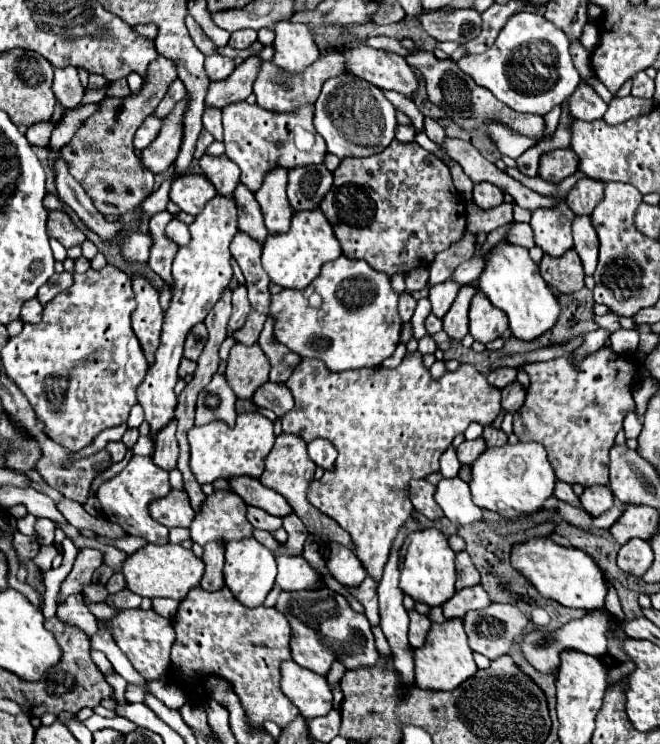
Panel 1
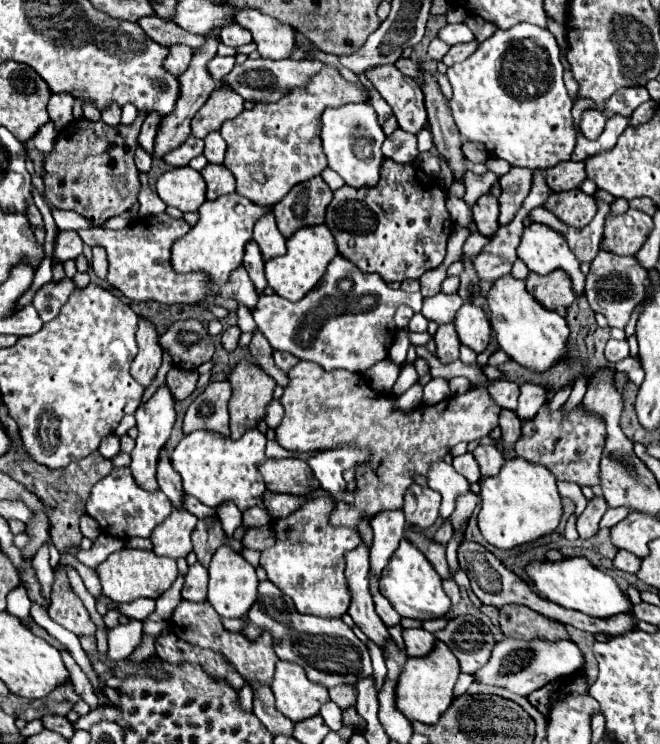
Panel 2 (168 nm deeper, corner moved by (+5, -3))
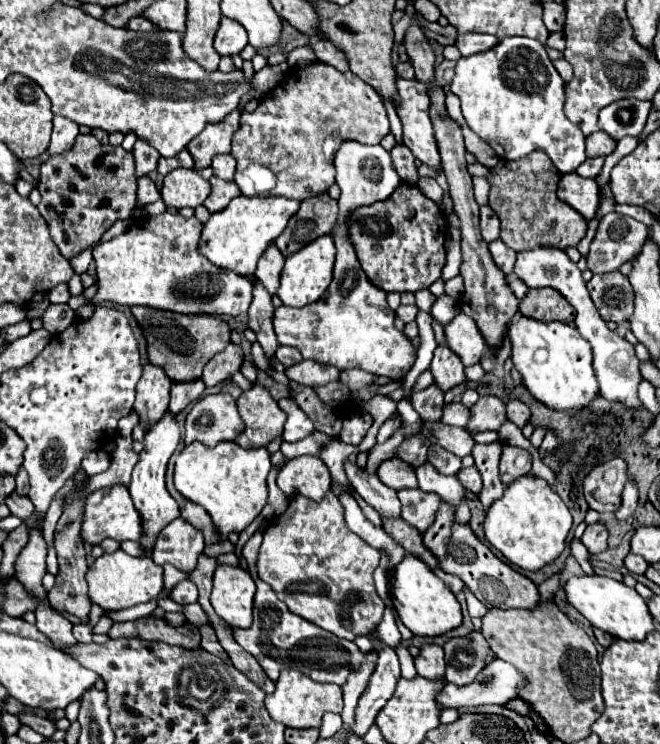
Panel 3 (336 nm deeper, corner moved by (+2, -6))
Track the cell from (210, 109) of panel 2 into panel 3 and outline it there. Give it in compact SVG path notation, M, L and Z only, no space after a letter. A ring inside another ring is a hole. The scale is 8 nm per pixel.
M235 109L221 123L207 125L189 143L189 153L191 153L193 161L195 161L195 171L209 167L211 165L211 159L215 155L229 153L231 151L231 137L239 129L239 117L241 117L241 111Z

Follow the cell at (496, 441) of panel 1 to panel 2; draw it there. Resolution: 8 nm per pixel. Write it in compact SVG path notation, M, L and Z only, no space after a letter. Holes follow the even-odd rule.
M482 444L476 446L474 458L480 464L482 476L494 476L500 470L500 466L504 464L502 452L498 452L494 446L482 446Z

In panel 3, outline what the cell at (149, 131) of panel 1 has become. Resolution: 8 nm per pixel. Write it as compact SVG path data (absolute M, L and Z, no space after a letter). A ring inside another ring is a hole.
M141 177L141 179L139 179L139 189L137 189L137 207L135 207L135 211L133 211L133 217L135 217L135 219L141 217L145 205L149 205L149 203L153 203L153 201L157 201L157 199L161 199L161 195L159 195L155 183L153 183L149 177Z

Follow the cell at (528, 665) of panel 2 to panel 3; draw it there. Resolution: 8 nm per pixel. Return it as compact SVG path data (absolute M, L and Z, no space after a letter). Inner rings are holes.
M495 659L469 685L455 687L453 683L445 683L443 695L439 695L439 707L461 709L471 705L505 705L509 699L517 697L521 683L523 677L511 663Z

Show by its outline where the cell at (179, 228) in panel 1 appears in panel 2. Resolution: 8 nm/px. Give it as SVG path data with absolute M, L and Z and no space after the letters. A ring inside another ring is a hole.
M166 212L158 216L148 216L148 218L138 218L134 226L126 226L122 230L104 230L104 228L92 228L92 230L78 230L78 236L84 240L84 244L94 246L100 244L108 252L108 282L124 292L130 300L136 302L146 302L146 300L156 300L160 304L194 304L207 297L234 298L248 308L254 308L258 302L258 292L256 286L252 284L244 264L236 268L224 288L210 288L210 278L202 272L176 274L170 266L170 246L184 236L190 230L190 226L184 220L176 220L168 216Z

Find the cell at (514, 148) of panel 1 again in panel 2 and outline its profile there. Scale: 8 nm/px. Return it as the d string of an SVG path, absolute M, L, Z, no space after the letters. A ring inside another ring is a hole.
M516 24L508 30L496 30L488 40L480 42L478 50L464 62L454 64L446 72L454 96L450 102L452 116L464 138L486 146L490 156L506 160L510 166L550 168L562 160L570 160L576 144L572 128L572 100L564 86L564 66L560 64L560 48L548 28L534 24Z

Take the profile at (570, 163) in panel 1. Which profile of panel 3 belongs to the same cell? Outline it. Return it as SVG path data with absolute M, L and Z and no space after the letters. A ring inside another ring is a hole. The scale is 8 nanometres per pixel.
M577 173L561 177L557 197L563 203L567 203L569 207L573 207L575 211L579 211L583 215L583 219L587 219L587 221L595 219L597 207L601 201L599 185L593 179L579 177Z

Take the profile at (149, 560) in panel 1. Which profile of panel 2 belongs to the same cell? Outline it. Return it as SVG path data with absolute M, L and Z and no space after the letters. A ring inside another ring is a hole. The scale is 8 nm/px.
M122 548L120 552L114 552L104 560L98 568L102 592L114 600L114 602L132 602L138 598L158 598L162 596L178 578L178 566L172 558L156 556L152 550L134 550L134 548Z

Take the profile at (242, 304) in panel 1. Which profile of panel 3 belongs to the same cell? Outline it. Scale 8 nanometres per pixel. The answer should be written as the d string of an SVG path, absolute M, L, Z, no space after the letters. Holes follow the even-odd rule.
M229 343L227 349L223 349L221 353L217 353L203 369L203 383L207 387L215 387L223 381L229 381L231 375L235 371L239 371L241 367L241 359L243 359L243 353L241 353L241 347L235 345L235 343Z

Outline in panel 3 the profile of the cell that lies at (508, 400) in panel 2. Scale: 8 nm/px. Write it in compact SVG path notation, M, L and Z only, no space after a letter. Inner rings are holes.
M507 399L507 417L519 427L519 429L523 429L527 423L529 423L529 419L531 419L531 411L529 411L529 407L525 405L525 403L521 403L521 401L515 401L515 399Z

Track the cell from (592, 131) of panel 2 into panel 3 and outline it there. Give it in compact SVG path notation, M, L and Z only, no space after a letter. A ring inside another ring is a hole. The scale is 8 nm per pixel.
M597 131L587 137L587 157L607 157L615 151L615 141L607 133Z

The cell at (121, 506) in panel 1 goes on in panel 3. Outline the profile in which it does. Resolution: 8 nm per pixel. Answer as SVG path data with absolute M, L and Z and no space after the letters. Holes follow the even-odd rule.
M121 485L105 487L105 489L99 489L99 491L91 493L85 499L85 513L83 513L83 523L81 523L81 539L83 539L83 543L101 545L103 539L139 541L141 533L143 533L141 515L133 507L133 501L131 501L131 495L129 495L127 487L121 487Z

